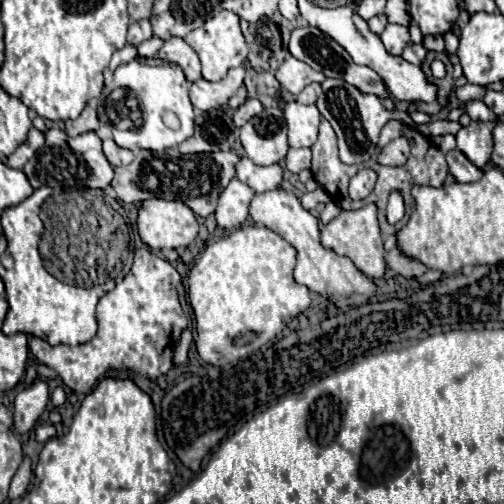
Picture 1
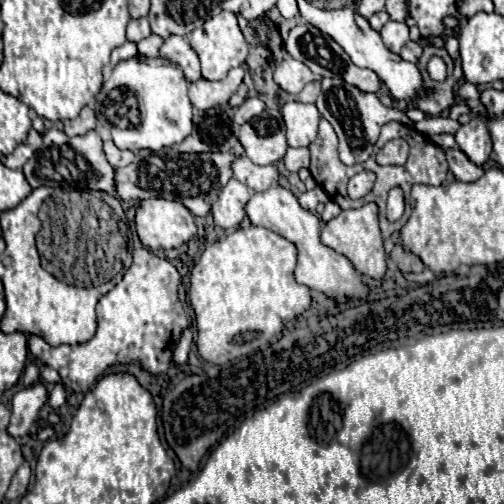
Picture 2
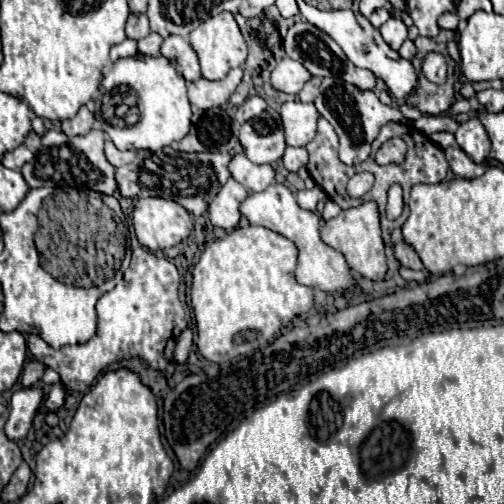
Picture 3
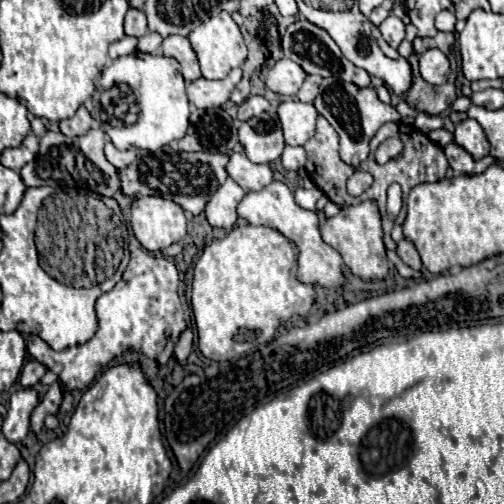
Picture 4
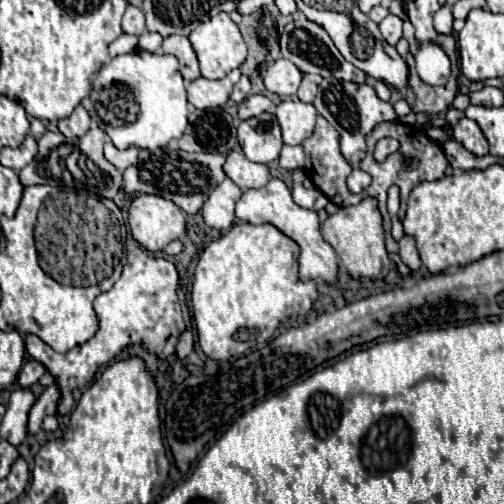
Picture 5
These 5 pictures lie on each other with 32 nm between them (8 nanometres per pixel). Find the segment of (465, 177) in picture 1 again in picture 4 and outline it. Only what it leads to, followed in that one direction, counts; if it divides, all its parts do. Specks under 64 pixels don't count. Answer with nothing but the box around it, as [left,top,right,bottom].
[444,144,492,176]

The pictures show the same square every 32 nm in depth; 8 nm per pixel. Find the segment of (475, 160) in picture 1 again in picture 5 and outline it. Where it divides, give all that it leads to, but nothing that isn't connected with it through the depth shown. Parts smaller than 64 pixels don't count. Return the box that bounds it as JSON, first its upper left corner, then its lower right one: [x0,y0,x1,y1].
[452,118,488,156]

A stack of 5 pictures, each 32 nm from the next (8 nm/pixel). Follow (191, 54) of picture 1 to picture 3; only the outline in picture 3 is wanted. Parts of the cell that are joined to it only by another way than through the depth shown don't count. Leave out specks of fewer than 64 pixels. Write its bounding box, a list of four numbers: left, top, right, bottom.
[162,36,202,82]

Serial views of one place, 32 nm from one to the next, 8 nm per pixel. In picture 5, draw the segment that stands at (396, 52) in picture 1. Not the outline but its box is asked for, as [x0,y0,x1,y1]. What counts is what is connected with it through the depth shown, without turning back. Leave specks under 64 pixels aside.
[380,14,402,46]

